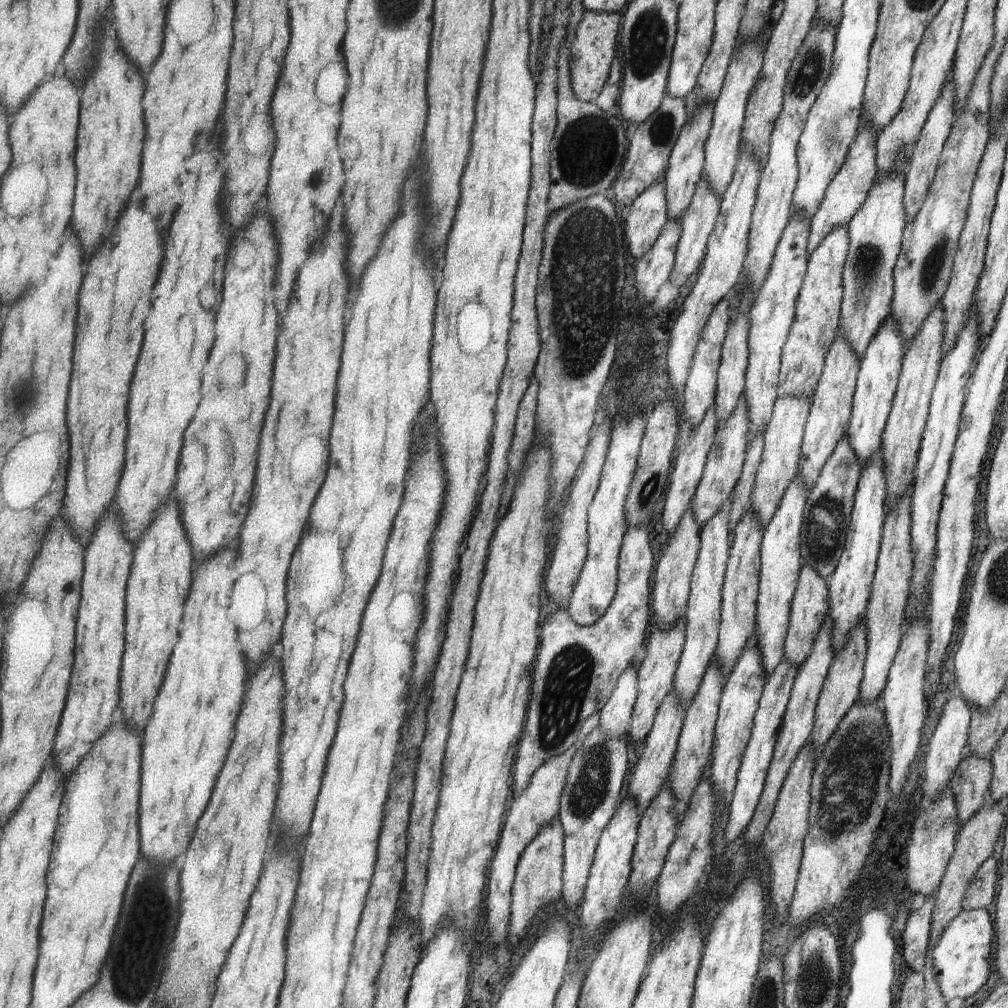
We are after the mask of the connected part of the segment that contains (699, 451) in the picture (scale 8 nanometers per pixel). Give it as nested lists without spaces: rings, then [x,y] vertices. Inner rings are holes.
[[[714,409],[706,412],[701,423],[691,430],[691,434],[681,454],[675,459],[672,473],[670,474],[670,485],[668,493],[664,499],[664,510],[662,512],[663,536],[670,540],[678,530],[679,523],[682,522],[683,515],[690,510],[694,500],[695,491],[701,482],[702,472],[705,470],[706,456],[714,444],[714,435],[717,434],[718,422],[714,418]]]

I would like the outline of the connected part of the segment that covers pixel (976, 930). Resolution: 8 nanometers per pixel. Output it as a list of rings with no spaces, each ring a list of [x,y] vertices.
[[[963,909],[942,930],[930,955],[933,961],[932,973],[945,1001],[953,997],[965,999],[987,982],[993,934],[986,909]]]

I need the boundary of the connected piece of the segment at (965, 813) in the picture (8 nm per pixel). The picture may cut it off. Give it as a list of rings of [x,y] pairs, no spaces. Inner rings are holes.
[[[968,755],[959,761],[949,784],[959,826],[982,806],[983,792],[989,786],[991,777],[992,764],[989,758],[982,759]]]

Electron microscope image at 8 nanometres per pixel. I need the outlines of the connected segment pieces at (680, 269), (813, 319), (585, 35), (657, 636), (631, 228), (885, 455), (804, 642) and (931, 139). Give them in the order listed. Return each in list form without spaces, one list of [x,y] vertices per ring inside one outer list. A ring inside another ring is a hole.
[[[702,177],[697,184],[687,216],[683,216],[683,236],[677,250],[677,262],[671,273],[671,282],[675,286],[681,288],[695,274],[699,264],[702,264],[701,258],[705,258],[705,242],[714,230],[715,219],[720,210],[720,198],[712,192]]]
[[[842,226],[827,233],[820,245],[808,254],[806,271],[795,299],[794,317],[780,354],[777,399],[811,397],[816,389],[825,353],[838,332],[838,316],[842,303],[841,275],[847,249],[846,226]]]
[[[587,11],[583,15],[576,28],[570,58],[573,92],[579,97],[579,100],[595,103],[601,91],[606,87],[613,59],[617,56],[623,19],[623,14],[619,13]]]
[[[680,619],[669,631],[661,631],[657,626],[653,627],[651,640],[648,640],[647,654],[638,670],[638,699],[634,706],[634,715],[629,736],[635,742],[645,743],[654,727],[662,702],[674,690],[674,680],[678,671],[679,661],[682,659],[686,643],[686,620]]]
[[[663,180],[639,196],[625,219],[627,248],[635,263],[654,247],[669,221],[666,184]]]
[[[940,302],[932,311],[924,318],[919,330],[910,342],[910,347],[902,356],[901,368],[899,371],[896,389],[890,404],[888,419],[886,420],[882,435],[880,436],[882,449],[880,450],[883,480],[885,483],[885,511],[887,506],[894,503],[906,493],[908,485],[912,484],[912,470],[916,465],[917,451],[920,445],[921,433],[928,416],[928,406],[930,403],[930,394],[933,390],[935,379],[937,378],[940,360],[942,359],[942,310]]]
[[[805,565],[801,566],[800,571],[798,572],[798,579],[796,580],[796,587],[791,599],[790,611],[788,614],[788,627],[783,643],[784,653],[782,656],[783,660],[797,667],[797,672],[799,666],[801,666],[803,661],[807,658],[818,630],[826,622],[828,608],[828,588],[826,587],[825,581],[812,568],[806,567]]]
[[[950,72],[942,86],[938,99],[931,107],[929,114],[927,114],[923,128],[919,131],[919,136],[916,138],[916,141],[912,146],[912,154],[907,160],[907,169],[903,181],[904,191],[902,192],[905,224],[910,223],[917,214],[917,211],[921,208],[923,199],[927,194],[935,169],[937,168],[942,146],[945,144],[946,138],[950,133],[951,125],[954,123],[954,112],[952,111],[953,87],[952,81],[950,80],[951,75],[952,73]]]

